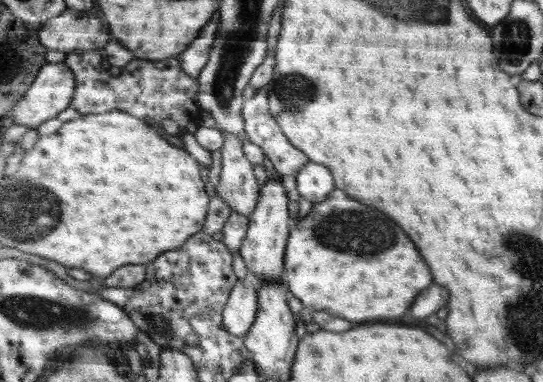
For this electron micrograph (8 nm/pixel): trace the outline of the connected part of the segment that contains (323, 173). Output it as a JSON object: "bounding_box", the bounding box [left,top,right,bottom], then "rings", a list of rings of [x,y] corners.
{"bounding_box":[294,162,336,204],"rings":[[[307,162],[294,178],[300,197],[313,204],[325,201],[336,188],[329,168],[317,162]]]}

